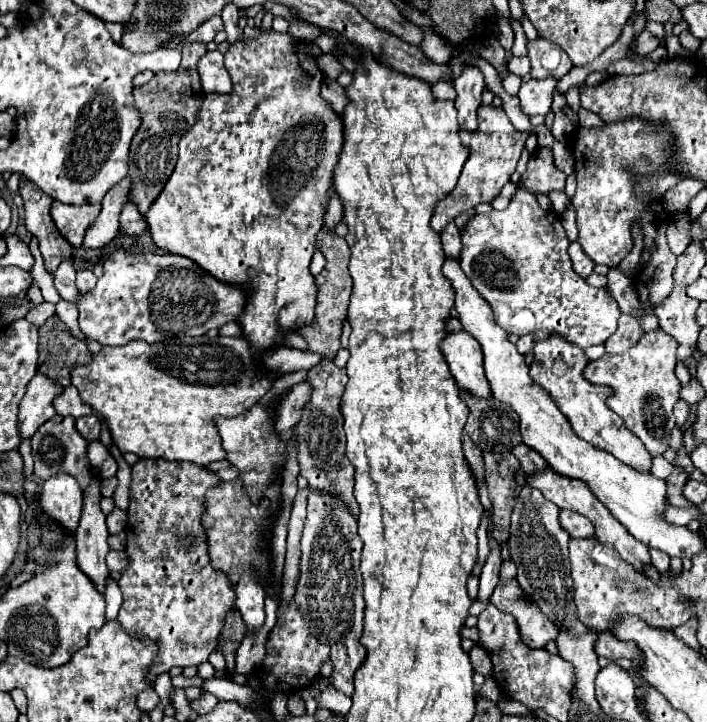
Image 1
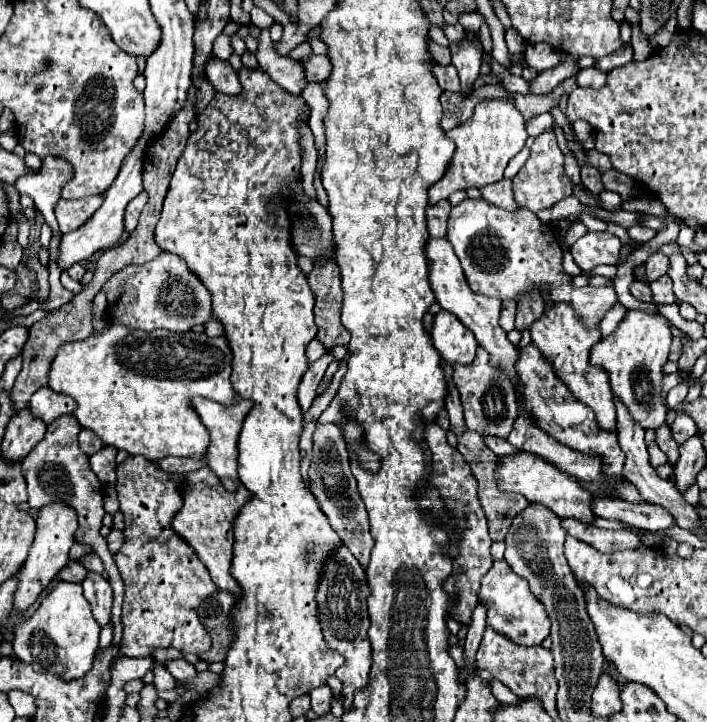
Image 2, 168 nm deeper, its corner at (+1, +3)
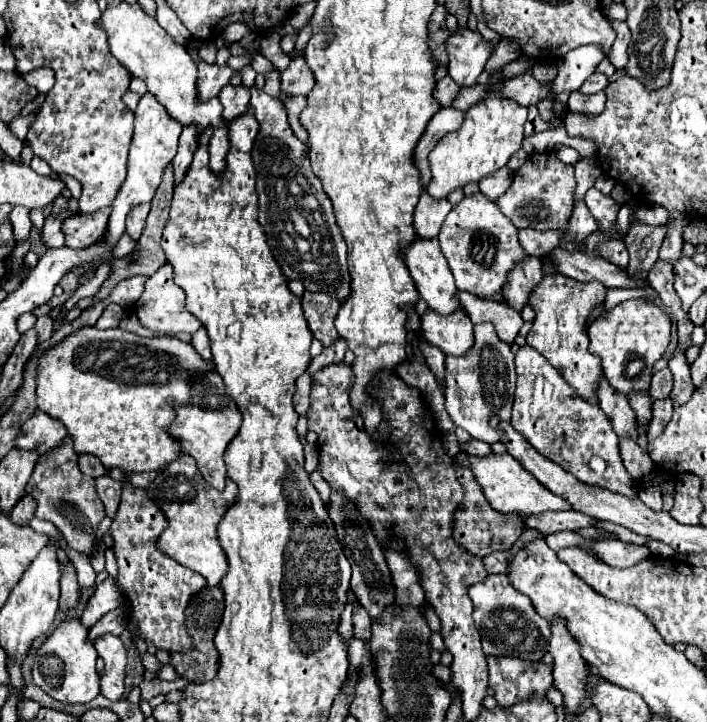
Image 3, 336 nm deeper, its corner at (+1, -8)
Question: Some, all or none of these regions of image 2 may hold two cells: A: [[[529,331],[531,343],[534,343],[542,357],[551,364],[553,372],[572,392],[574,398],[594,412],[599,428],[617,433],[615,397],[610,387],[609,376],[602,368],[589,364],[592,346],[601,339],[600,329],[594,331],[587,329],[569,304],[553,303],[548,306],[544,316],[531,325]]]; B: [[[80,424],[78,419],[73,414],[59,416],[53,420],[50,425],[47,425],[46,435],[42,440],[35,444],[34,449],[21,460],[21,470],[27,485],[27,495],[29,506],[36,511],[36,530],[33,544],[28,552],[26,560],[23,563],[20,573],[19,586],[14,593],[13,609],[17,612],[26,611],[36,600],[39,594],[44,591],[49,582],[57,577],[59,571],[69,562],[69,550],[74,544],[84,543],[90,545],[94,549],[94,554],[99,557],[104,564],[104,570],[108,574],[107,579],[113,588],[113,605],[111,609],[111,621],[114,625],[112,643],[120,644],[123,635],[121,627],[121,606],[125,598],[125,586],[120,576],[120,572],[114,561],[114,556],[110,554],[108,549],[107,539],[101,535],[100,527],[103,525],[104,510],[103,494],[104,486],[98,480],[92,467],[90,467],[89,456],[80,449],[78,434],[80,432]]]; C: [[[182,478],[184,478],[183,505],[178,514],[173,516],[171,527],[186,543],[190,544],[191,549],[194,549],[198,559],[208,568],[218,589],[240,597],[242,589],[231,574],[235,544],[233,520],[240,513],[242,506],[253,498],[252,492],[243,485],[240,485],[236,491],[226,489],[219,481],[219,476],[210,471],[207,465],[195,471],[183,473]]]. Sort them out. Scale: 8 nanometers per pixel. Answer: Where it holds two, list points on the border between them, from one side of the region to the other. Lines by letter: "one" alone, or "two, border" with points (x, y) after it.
A: one
B: two, border (38, 510), (50, 502), (66, 503), (77, 514), (77, 529), (74, 532), (77, 541)
C: one

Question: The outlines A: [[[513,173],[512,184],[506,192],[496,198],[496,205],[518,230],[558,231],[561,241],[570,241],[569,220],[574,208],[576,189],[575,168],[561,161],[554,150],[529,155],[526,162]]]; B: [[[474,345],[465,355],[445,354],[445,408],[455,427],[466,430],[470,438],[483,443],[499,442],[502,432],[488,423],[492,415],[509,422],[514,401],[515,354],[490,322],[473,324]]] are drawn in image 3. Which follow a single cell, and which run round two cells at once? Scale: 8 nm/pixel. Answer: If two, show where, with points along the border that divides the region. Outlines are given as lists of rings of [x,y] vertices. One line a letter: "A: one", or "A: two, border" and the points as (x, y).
A: one
B: one

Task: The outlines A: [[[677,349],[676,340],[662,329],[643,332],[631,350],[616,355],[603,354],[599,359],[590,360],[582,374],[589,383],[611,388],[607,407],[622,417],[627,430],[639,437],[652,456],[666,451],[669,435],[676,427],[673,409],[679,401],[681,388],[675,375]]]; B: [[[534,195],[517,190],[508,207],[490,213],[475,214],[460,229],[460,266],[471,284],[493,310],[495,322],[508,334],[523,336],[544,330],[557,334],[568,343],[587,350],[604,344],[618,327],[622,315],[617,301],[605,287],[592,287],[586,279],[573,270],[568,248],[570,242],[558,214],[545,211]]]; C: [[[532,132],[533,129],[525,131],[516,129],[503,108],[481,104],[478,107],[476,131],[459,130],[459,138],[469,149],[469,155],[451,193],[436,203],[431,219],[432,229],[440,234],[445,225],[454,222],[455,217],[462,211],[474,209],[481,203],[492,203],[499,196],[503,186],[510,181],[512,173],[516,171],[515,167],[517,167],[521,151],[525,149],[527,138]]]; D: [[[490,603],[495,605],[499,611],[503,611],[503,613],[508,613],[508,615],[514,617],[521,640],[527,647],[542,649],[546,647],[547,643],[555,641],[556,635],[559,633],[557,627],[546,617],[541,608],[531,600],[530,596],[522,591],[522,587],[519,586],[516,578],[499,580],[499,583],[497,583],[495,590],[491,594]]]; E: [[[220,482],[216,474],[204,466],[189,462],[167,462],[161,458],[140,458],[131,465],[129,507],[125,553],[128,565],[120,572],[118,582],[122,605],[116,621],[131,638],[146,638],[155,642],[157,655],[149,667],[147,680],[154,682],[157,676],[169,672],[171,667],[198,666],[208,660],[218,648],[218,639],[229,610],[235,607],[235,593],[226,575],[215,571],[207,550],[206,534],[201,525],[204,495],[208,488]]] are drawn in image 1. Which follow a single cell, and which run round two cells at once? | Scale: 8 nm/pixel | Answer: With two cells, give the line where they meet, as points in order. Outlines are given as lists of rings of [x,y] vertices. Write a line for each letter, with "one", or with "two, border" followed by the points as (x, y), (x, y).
A: one
B: one
C: one
D: one
E: one

